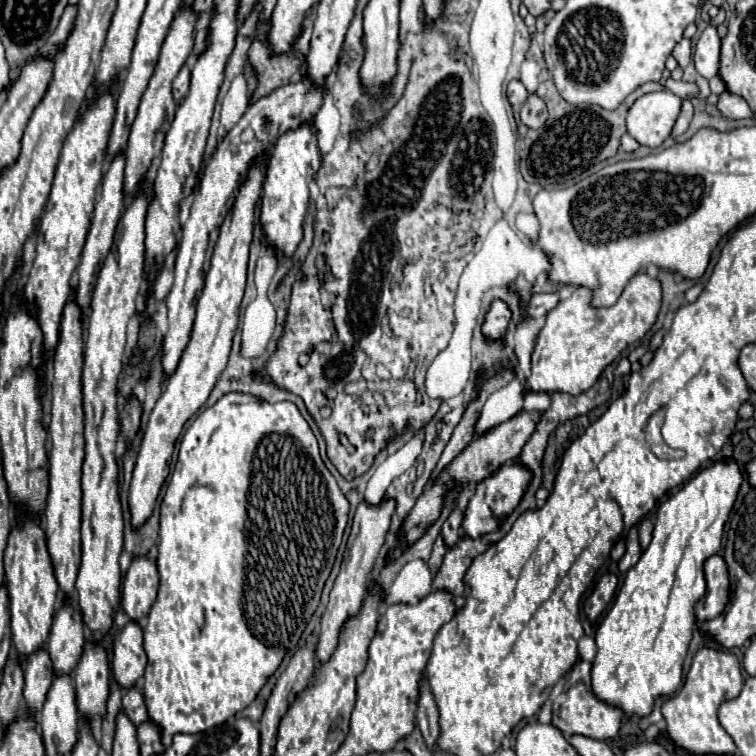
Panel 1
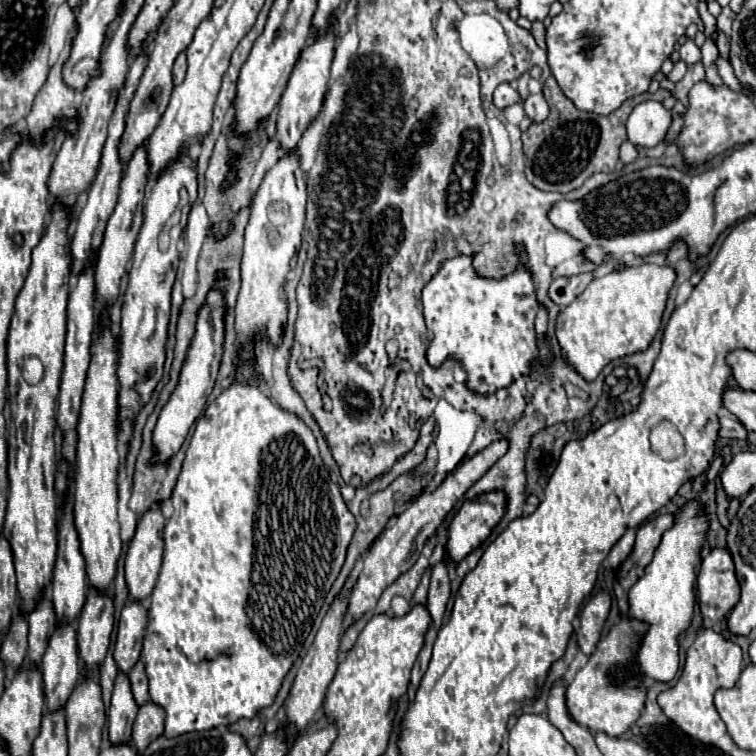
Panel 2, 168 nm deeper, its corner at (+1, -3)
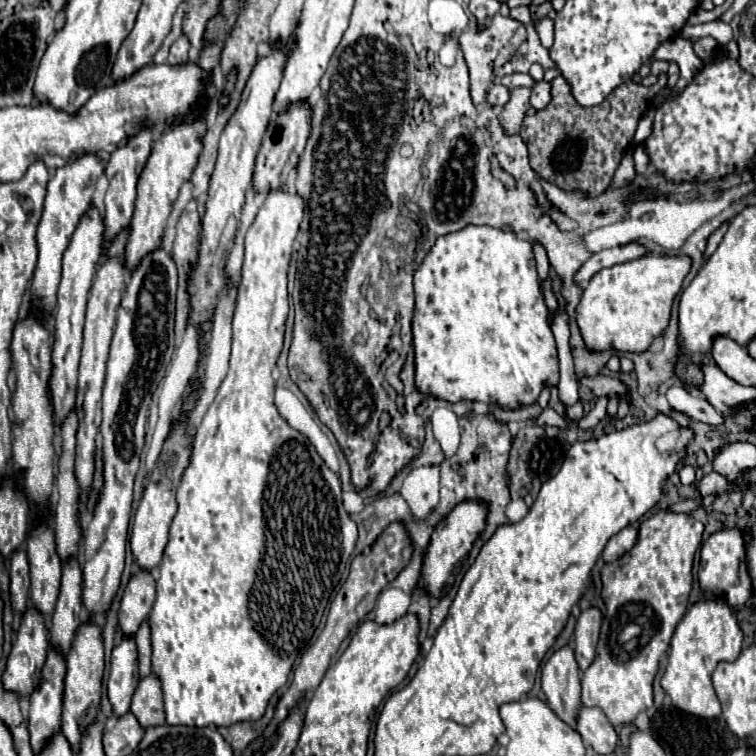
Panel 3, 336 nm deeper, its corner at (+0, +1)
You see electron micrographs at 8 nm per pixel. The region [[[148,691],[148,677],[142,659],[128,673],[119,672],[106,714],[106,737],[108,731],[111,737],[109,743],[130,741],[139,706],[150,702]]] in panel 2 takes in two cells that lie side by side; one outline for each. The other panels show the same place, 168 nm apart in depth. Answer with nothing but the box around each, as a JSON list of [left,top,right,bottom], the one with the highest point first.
[[126,659,150,706],[106,672,139,743]]

